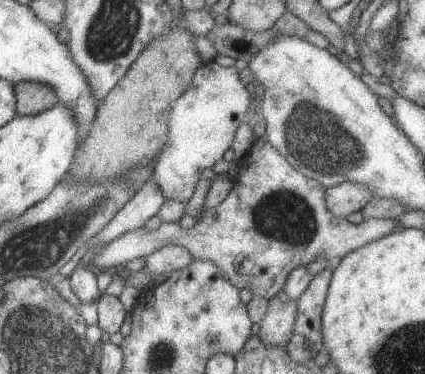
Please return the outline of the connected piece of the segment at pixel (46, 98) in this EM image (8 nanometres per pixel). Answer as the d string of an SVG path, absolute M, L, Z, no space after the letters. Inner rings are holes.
M37 81L20 82L16 90L19 94L21 116L35 116L54 109L60 103L58 94L52 86Z

